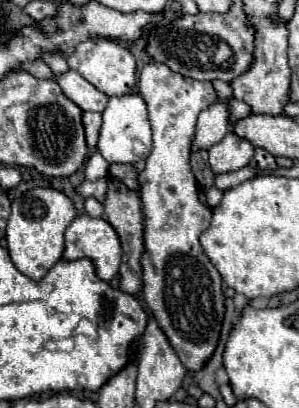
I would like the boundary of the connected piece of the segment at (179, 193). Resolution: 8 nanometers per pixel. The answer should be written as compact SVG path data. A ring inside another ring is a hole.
M150 62L142 68L138 88L148 104L148 118L152 124L154 146L146 158L146 168L138 176L140 198L144 206L144 254L142 254L142 290L140 298L146 302L148 310L156 318L158 326L166 334L170 346L178 354L180 362L188 372L198 372L212 358L222 330L222 320L226 312L226 296L222 292L222 278L210 258L200 246L200 234L210 226L212 214L198 198L198 182L190 170L190 148L196 132L196 120L202 110L218 100L212 84L204 84L182 74L174 74L166 64Z

